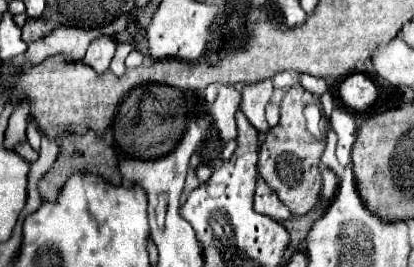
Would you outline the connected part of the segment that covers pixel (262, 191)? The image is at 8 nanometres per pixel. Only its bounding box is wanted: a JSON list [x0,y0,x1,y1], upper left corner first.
[255,178,291,220]

